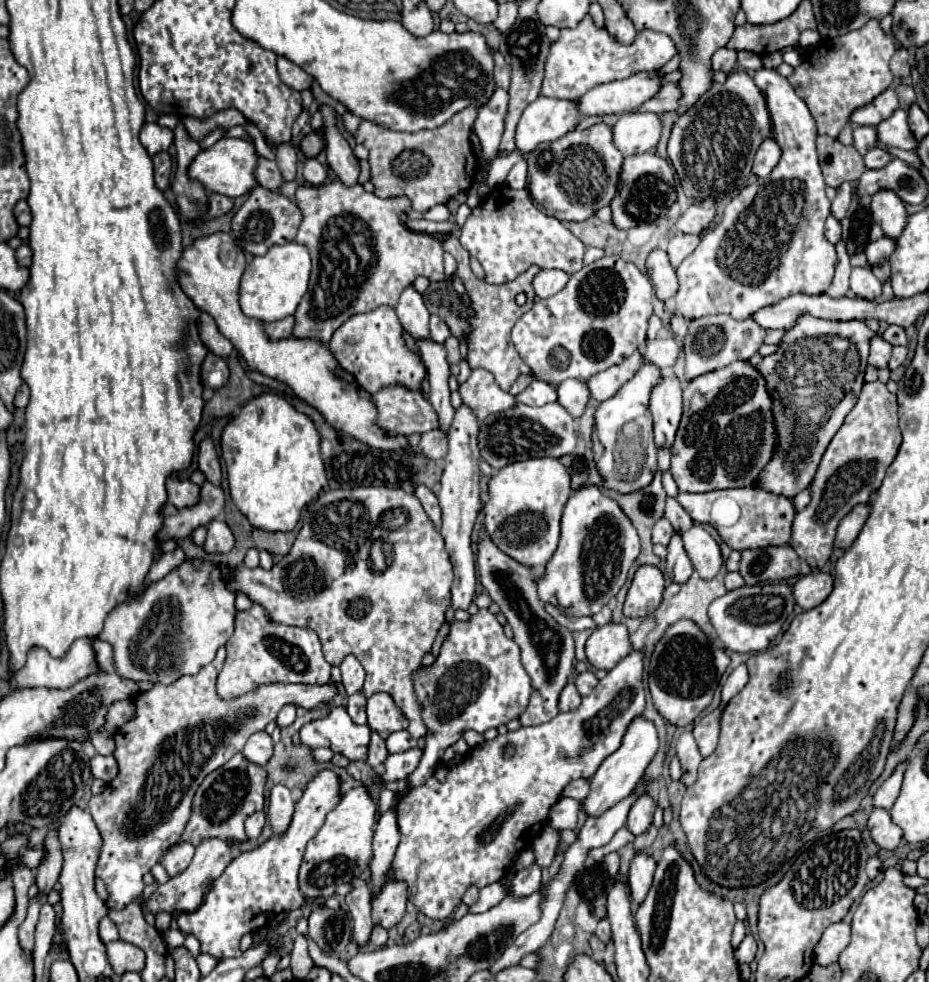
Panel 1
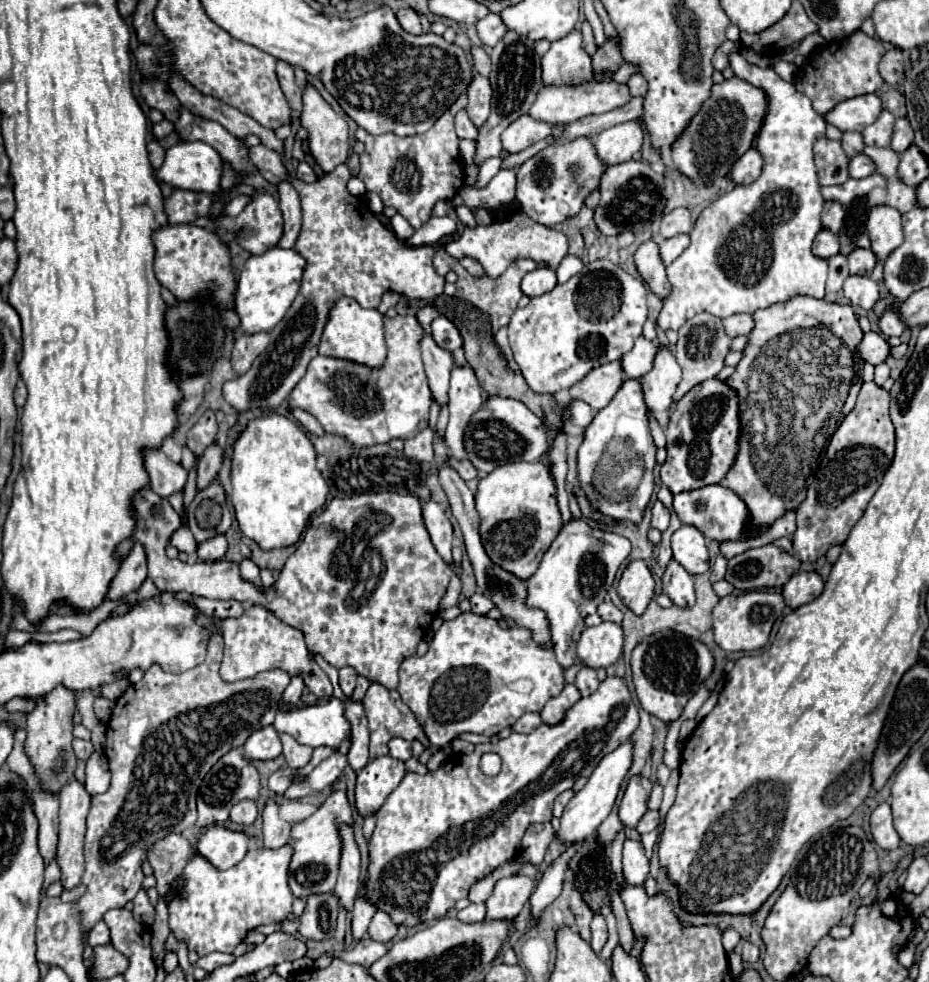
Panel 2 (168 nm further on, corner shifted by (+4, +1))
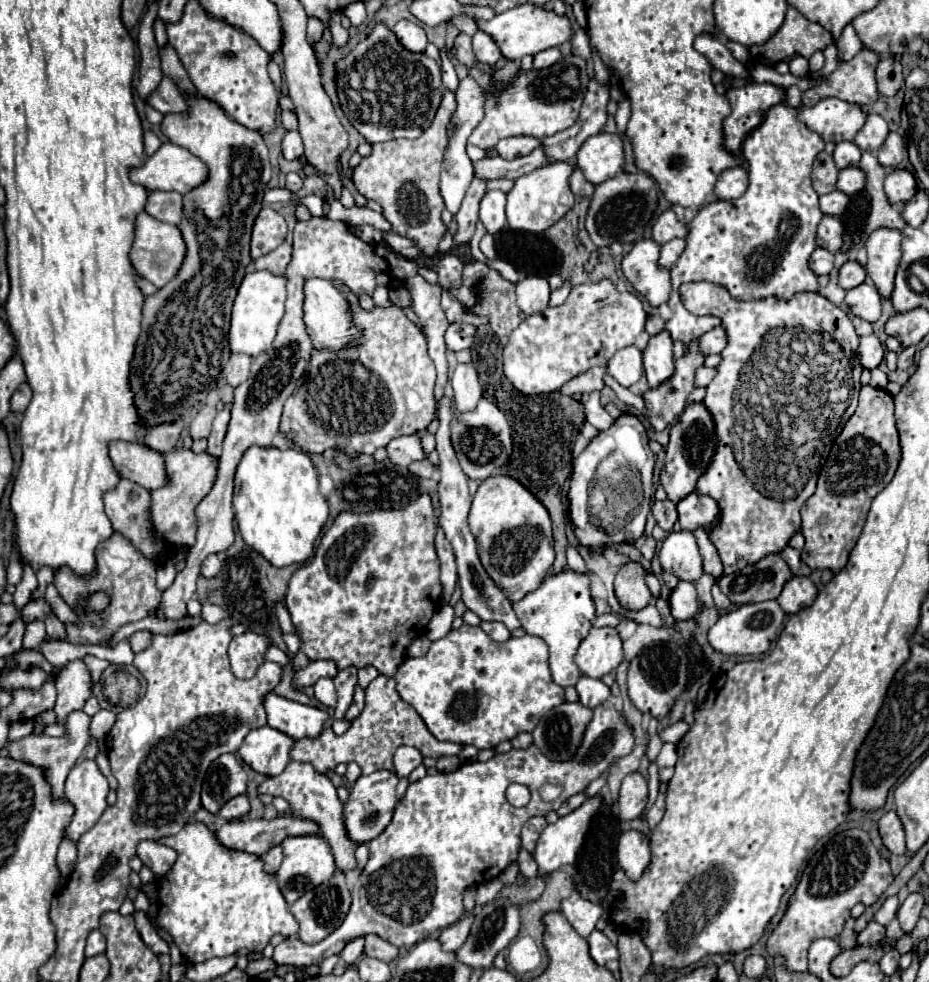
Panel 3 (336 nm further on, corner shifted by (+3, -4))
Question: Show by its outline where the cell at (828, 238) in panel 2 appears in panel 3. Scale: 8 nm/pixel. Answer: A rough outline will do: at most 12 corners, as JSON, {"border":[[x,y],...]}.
{"border":[[817,248],[809,258],[809,268],[817,274],[829,274],[833,254]]}

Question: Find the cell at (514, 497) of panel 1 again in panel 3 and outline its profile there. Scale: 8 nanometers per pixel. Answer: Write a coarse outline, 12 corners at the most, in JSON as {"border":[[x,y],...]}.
{"border":[[509,476],[483,480],[469,528],[511,602],[555,560],[549,512]]}

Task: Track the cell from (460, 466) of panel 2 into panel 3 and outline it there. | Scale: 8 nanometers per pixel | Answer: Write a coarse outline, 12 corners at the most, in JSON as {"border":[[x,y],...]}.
{"border":[[429,460],[409,466],[419,478],[431,478],[435,466]]}

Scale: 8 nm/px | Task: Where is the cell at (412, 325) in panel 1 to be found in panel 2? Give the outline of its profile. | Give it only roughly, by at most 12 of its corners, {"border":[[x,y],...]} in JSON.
{"border":[[422,335],[420,351],[432,395],[448,401],[450,351]]}

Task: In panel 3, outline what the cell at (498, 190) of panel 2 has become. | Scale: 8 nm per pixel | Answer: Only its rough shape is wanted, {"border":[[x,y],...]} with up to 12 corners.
{"border":[[505,194],[483,196],[479,220],[489,234],[505,228]]}

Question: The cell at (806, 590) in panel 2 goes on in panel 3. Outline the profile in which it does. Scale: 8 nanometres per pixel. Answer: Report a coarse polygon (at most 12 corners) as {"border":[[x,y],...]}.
{"border":[[793,576],[777,598],[785,614],[811,606],[817,588],[807,576]]}

